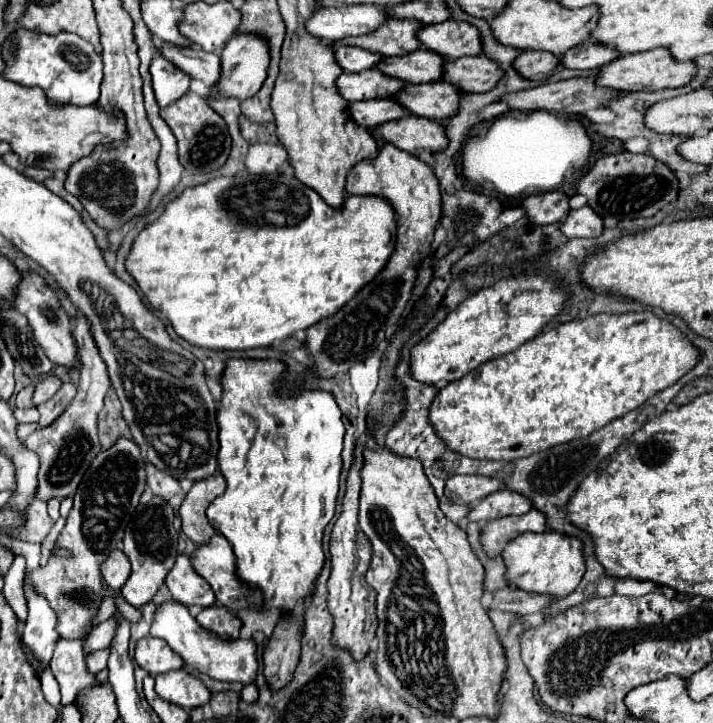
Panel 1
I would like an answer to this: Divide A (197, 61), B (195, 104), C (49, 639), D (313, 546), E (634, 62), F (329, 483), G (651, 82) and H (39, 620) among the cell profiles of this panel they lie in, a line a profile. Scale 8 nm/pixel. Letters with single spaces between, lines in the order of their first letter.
A
B
C H
D F
E G

